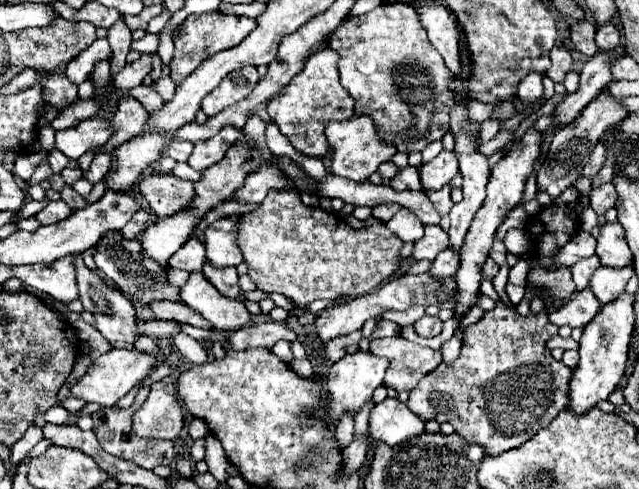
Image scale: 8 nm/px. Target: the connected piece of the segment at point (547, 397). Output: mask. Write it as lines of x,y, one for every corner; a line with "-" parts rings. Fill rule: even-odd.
497,302
497,306
491,312
485,312
485,316
477,324
465,328
459,358
451,364
441,362
417,384
417,388
411,390
407,402
409,410
425,418
425,422
427,420
451,422
459,436
463,436
469,444
483,446
487,456
499,456
507,450
525,444
543,426
549,426
549,422
561,410
565,410
569,402
567,386
571,370
563,366
563,362
557,362
545,346
547,338
557,334
557,330
559,328
553,326
547,320
547,316
541,314
521,316
517,314
515,306
509,308
505,302

